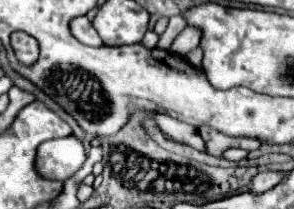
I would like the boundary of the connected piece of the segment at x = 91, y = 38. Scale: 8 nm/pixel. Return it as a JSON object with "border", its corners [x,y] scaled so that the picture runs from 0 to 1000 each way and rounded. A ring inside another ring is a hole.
{"border":[[[269,77],[241,96],[238,148],[245,167],[282,211],[313,225],[354,215],[333,153],[327,153],[296,77]]]}

